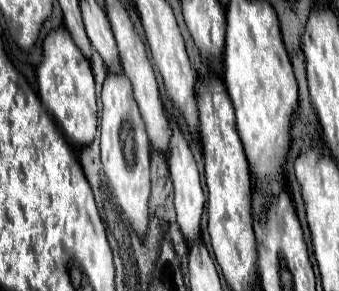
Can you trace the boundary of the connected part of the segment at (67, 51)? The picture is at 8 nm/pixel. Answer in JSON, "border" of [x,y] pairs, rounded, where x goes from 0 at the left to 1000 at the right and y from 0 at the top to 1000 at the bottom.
{"border":[[[192,93],[145,113],[127,148],[127,210],[109,230],[109,292],[121,354],[162,409],[162,423],[174,423],[198,485],[221,505],[268,498],[286,450],[292,388],[280,278],[263,210],[245,196],[233,162],[221,162]]]}

